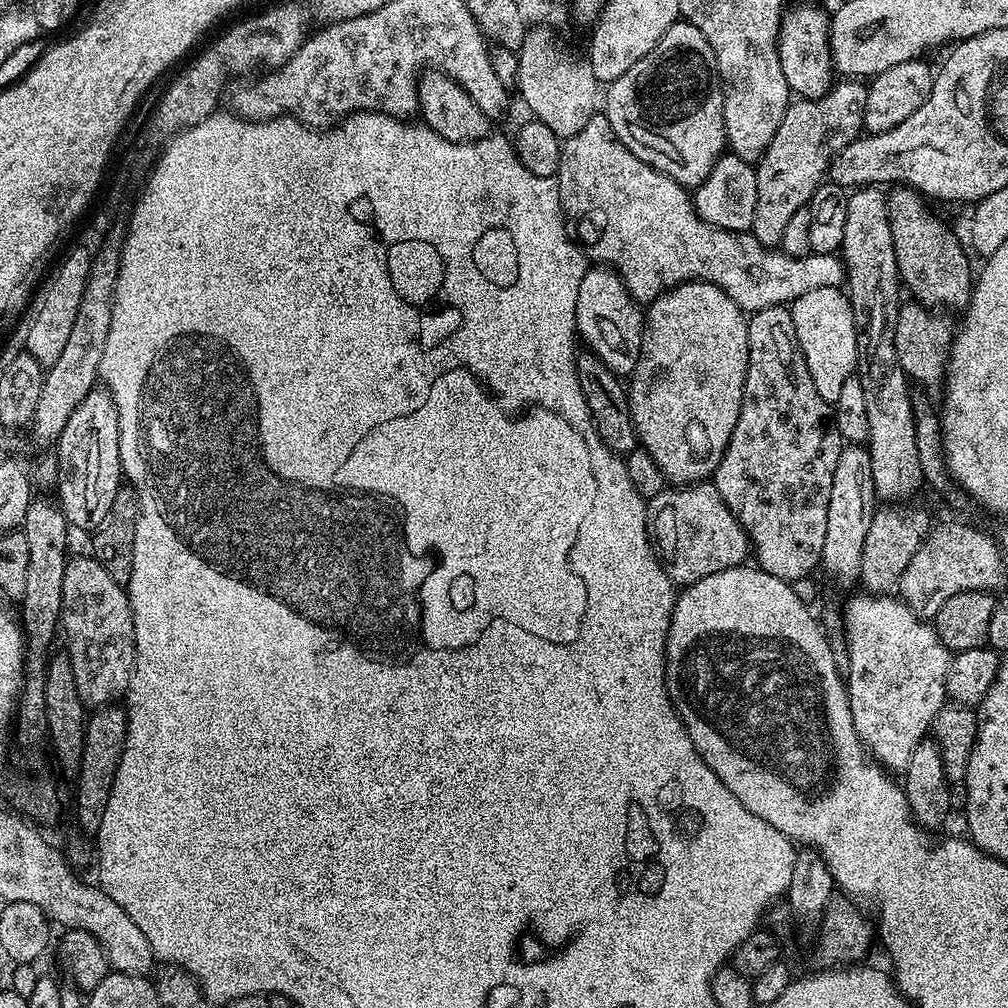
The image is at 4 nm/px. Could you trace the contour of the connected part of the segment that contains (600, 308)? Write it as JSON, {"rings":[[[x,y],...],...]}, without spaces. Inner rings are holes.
{"rings":[[[611,266],[589,267],[587,274],[582,278],[582,286],[578,286],[578,306],[576,307],[576,331],[579,339],[584,340],[587,349],[606,362],[613,372],[621,378],[631,377],[632,371],[636,368],[636,363],[640,357],[640,347],[644,337],[645,313],[641,305],[636,303],[636,299],[628,292],[627,285],[624,284],[623,277]]]}

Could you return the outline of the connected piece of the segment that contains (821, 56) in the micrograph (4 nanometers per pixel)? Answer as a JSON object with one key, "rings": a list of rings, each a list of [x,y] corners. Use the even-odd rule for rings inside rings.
{"rings":[[[816,4],[789,7],[780,18],[780,33],[776,39],[778,58],[782,62],[782,74],[786,74],[788,87],[797,97],[813,100],[832,89],[834,67],[828,41],[829,23],[829,13],[824,13]]]}

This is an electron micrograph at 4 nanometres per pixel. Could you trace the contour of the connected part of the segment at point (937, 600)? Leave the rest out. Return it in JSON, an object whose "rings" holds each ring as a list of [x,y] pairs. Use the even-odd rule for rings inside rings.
{"rings":[[[960,520],[939,524],[920,541],[914,558],[910,558],[910,566],[906,566],[906,574],[902,574],[898,589],[899,599],[908,604],[921,620],[927,621],[931,621],[938,610],[942,610],[942,606],[954,598],[954,594],[970,590],[996,590],[1004,580],[1006,556],[992,536],[990,538]]]}

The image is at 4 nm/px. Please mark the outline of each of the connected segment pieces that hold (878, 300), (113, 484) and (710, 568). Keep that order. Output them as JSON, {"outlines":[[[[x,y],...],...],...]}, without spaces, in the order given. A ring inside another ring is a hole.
{"outlines":[[[[865,186],[855,189],[848,197],[846,206],[846,231],[842,233],[840,247],[846,267],[846,295],[852,303],[858,338],[858,375],[866,390],[866,414],[870,417],[870,434],[866,447],[873,471],[874,490],[884,502],[908,502],[912,495],[925,483],[922,467],[919,466],[917,443],[915,442],[915,416],[909,392],[910,381],[898,362],[898,346],[894,346],[894,330],[898,326],[898,314],[902,303],[902,281],[898,262],[894,258],[894,234],[890,234],[888,197],[880,186]]],[[[97,386],[90,394],[86,394],[86,398],[82,398],[78,410],[74,410],[74,414],[70,414],[70,422],[66,422],[56,444],[58,476],[54,492],[60,495],[58,497],[60,509],[73,529],[95,530],[102,522],[102,518],[106,518],[110,505],[114,502],[114,494],[118,494],[118,490],[122,487],[122,469],[120,467],[120,451],[118,450],[119,437],[118,410],[112,403],[112,393],[103,386]]],[[[697,482],[683,486],[668,486],[659,492],[653,500],[647,501],[648,531],[654,545],[654,551],[666,574],[677,586],[687,586],[706,578],[710,574],[718,574],[718,570],[739,568],[750,556],[750,541],[747,532],[740,524],[738,517],[726,506],[722,494],[718,494],[715,483]]]]}

